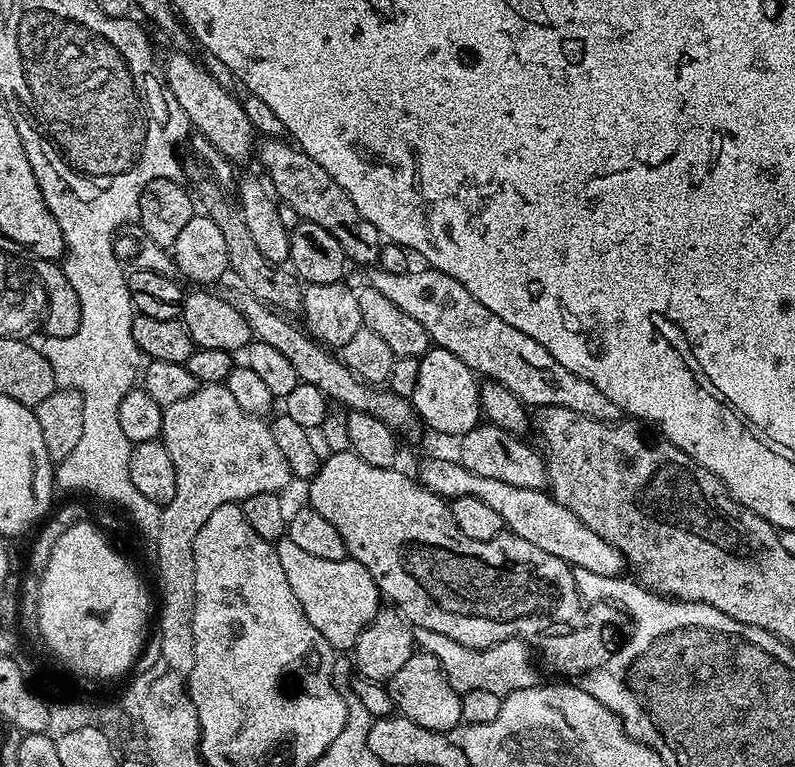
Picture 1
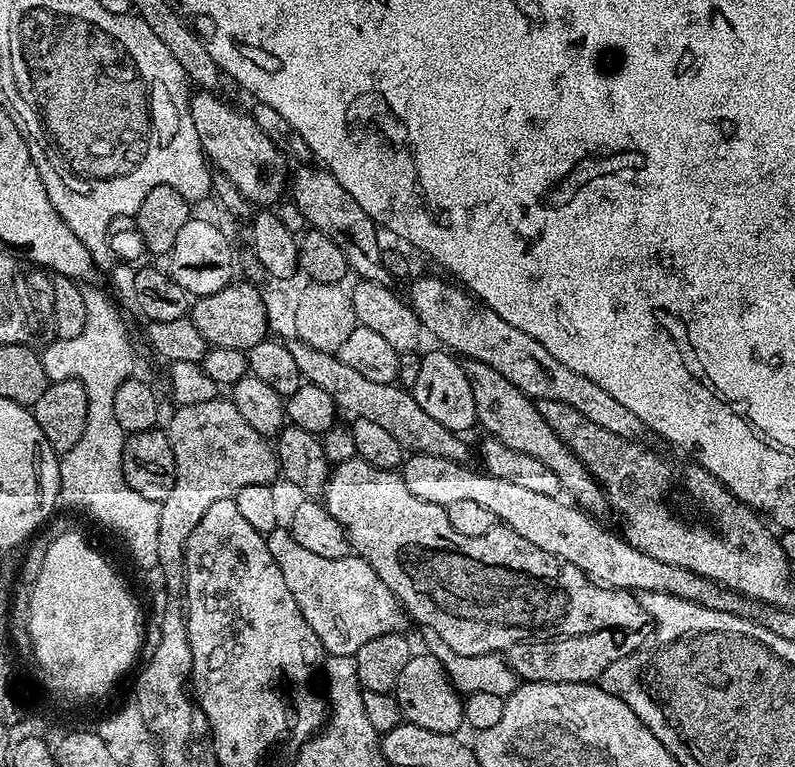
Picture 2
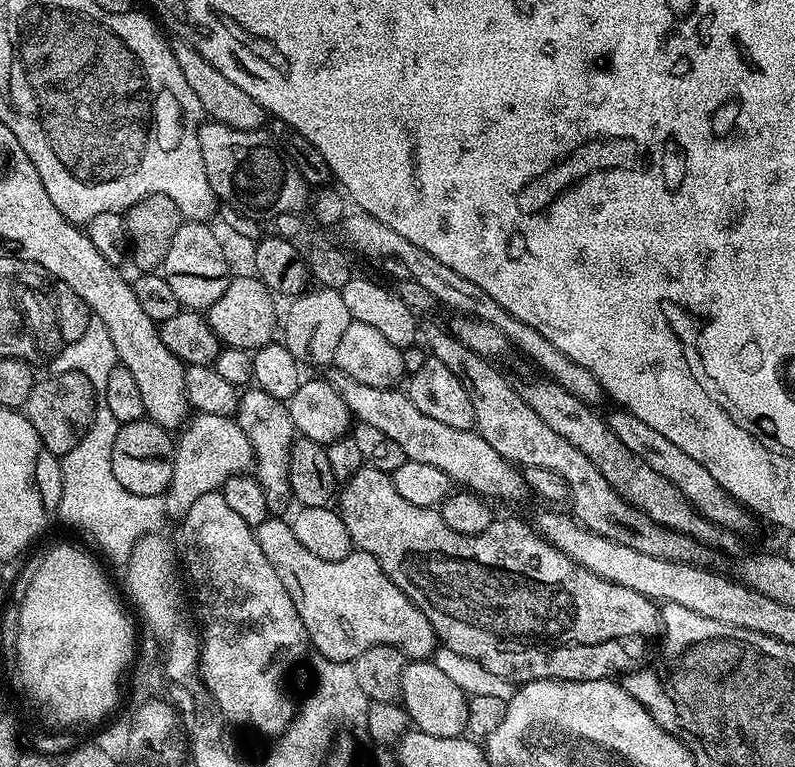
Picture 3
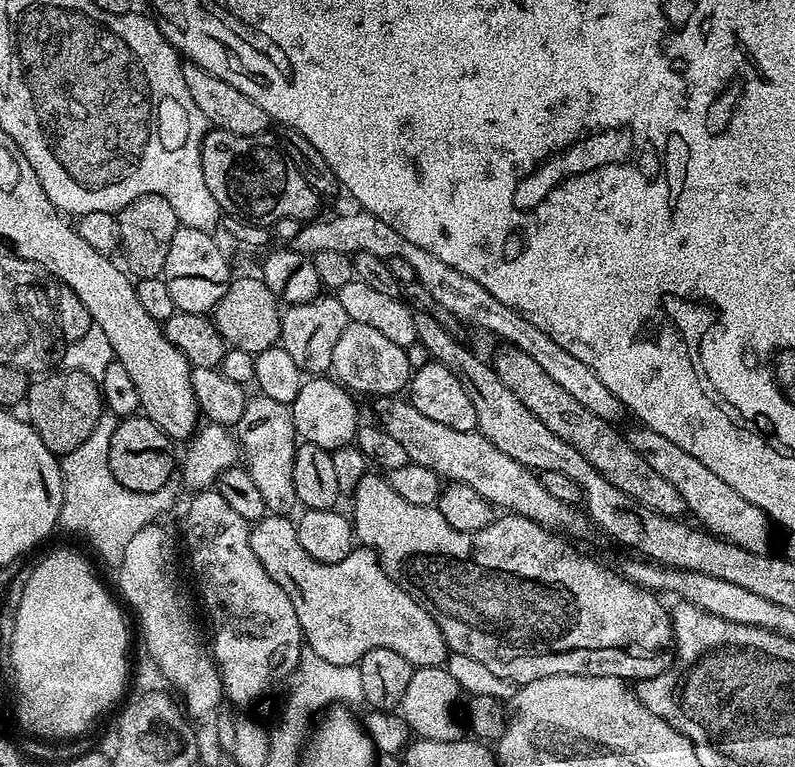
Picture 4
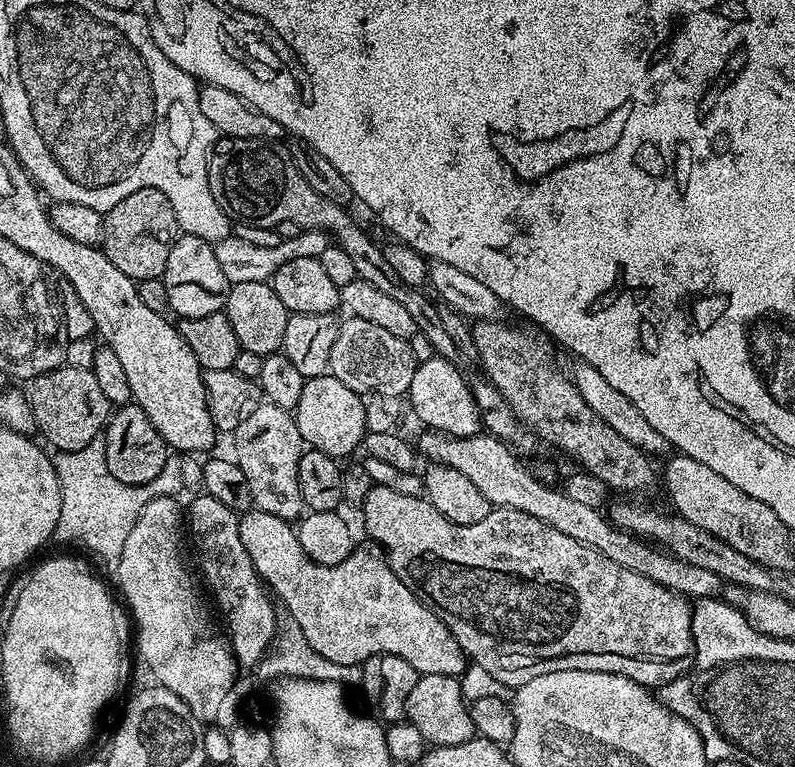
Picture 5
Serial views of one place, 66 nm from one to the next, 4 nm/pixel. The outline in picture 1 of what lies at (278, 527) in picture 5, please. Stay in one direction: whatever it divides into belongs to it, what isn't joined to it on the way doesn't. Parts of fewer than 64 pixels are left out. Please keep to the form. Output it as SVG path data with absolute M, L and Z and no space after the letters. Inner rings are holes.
M286 538L275 541L274 547L278 562L282 562L282 570L290 581L290 590L294 590L294 598L298 598L302 610L306 610L306 618L310 618L310 626L314 626L314 630L330 642L333 650L355 649L358 634L362 634L364 627L382 607L382 597L378 586L370 578L370 570L351 558L338 562L314 558Z

